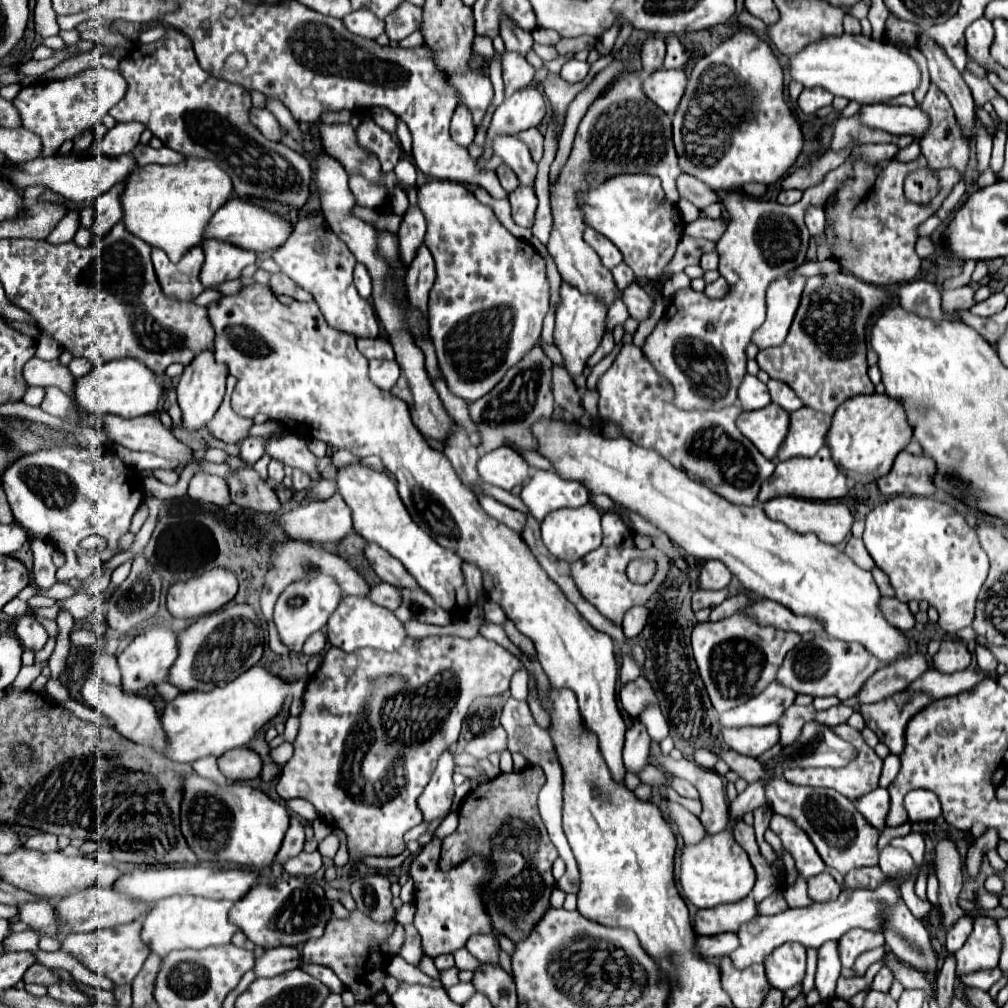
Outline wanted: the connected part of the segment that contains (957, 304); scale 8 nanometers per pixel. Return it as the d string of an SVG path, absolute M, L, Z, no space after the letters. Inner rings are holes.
M969 284L943 292L941 306L945 310L969 310L973 304L975 304L975 288Z

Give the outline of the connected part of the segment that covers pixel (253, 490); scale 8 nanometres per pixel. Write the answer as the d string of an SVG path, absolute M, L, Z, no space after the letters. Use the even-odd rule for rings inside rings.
M251 468L235 470L235 474L227 478L227 486L231 492L231 500L239 506L247 506L265 514L277 512L281 506L271 484L261 480L259 474Z

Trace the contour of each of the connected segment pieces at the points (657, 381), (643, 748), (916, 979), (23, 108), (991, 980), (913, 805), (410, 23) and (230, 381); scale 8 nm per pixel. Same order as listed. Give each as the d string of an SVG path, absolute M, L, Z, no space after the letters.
M635 344L623 346L611 364L611 368L599 376L597 382L599 392L599 418L603 422L601 434L605 438L619 438L625 436L637 446L653 448L657 450L665 460L669 460L675 468L687 472L693 480L699 480L703 486L713 490L717 496L725 498L731 504L745 504L751 506L757 502L757 494L761 484L773 474L775 462L763 458L763 454L753 446L751 440L747 440L739 428L737 418L743 412L739 404L721 408L721 410L683 410L673 404L675 390L671 384L653 368L653 364L645 358L643 350Z
M635 722L627 734L625 734L625 748L623 748L623 762L627 772L631 774L639 774L649 760L649 748L651 748L651 740L647 730L643 728L643 724Z
M887 954L885 956L885 966L891 968L893 976L905 986L905 988L919 988L919 990L925 990L927 998L933 996L933 984L925 978L925 974L921 974L919 970L911 968L911 966L903 966L901 962L895 960L893 954Z
M95 66L83 70L71 78L63 80L41 80L31 86L23 86L13 106L17 108L23 128L35 132L43 140L41 156L55 156L63 142L75 140L75 136L85 130L93 130L103 114L109 112L115 102L123 98L127 92L127 82L117 70L107 70L103 66Z
M991 968L991 970L981 970L981 972L975 972L975 974L961 976L961 980L963 980L967 986L989 990L1001 976L1003 976L1001 968Z
M911 790L905 796L905 810L911 822L933 820L941 816L941 802L937 794L931 790Z
M403 2L385 18L385 34L395 42L403 40L419 28L419 18L421 8L413 6L411 2Z
M227 378L227 394L225 394L225 400L223 400L223 406L217 410L215 418L207 424L209 432L227 442L227 444L235 444L243 438L247 438L247 430L251 428L253 420L251 418L241 418L233 412L231 408L231 394L233 394L233 386L235 386L235 378Z

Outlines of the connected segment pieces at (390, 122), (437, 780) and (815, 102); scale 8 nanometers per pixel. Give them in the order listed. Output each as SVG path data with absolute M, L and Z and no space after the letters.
M381 107L367 110L372 120L387 132L394 134L396 131L397 117L387 109Z
M449 748L439 758L435 774L431 776L429 784L425 786L425 792L417 800L425 822L433 822L433 820L445 818L449 814L451 804L453 804L453 794L455 794L455 786L451 780L453 766L455 764L453 764L453 756L451 756L451 748Z
M803 90L797 104L805 114L815 114L819 108L829 106L833 102L833 94L827 90Z

